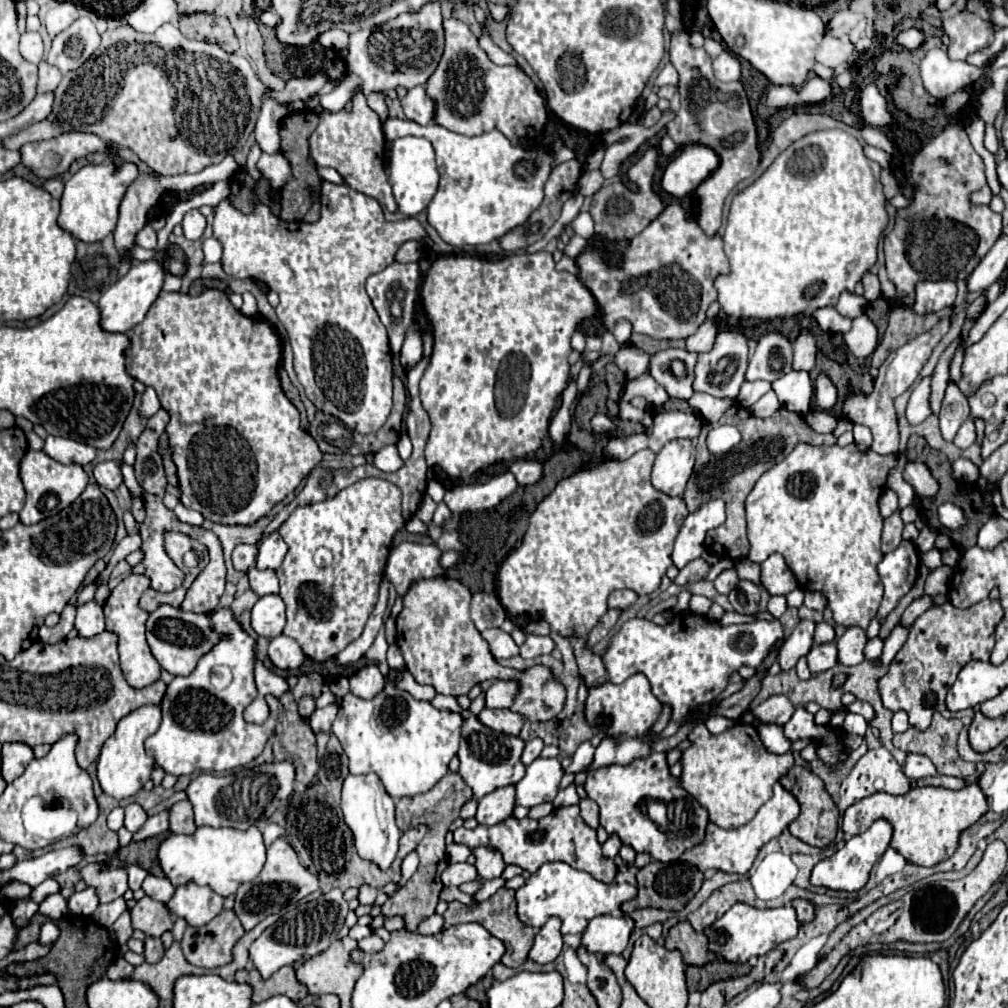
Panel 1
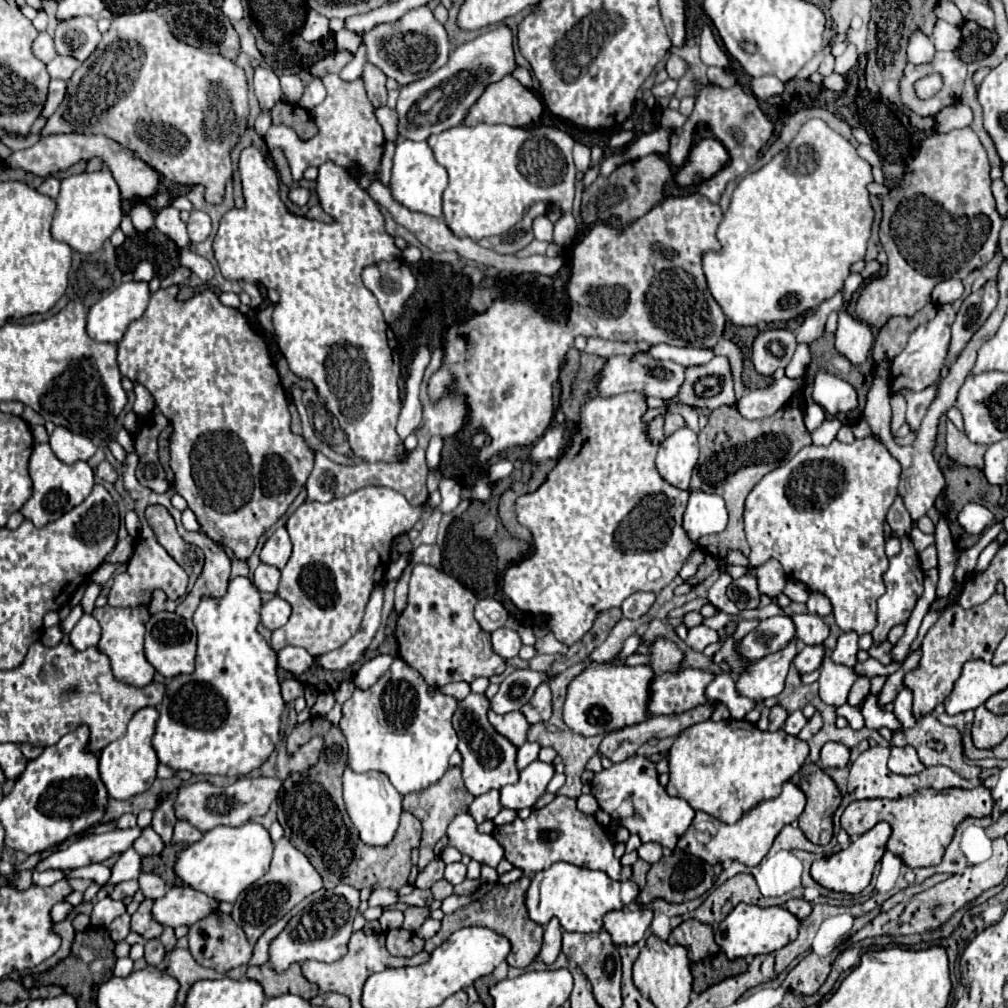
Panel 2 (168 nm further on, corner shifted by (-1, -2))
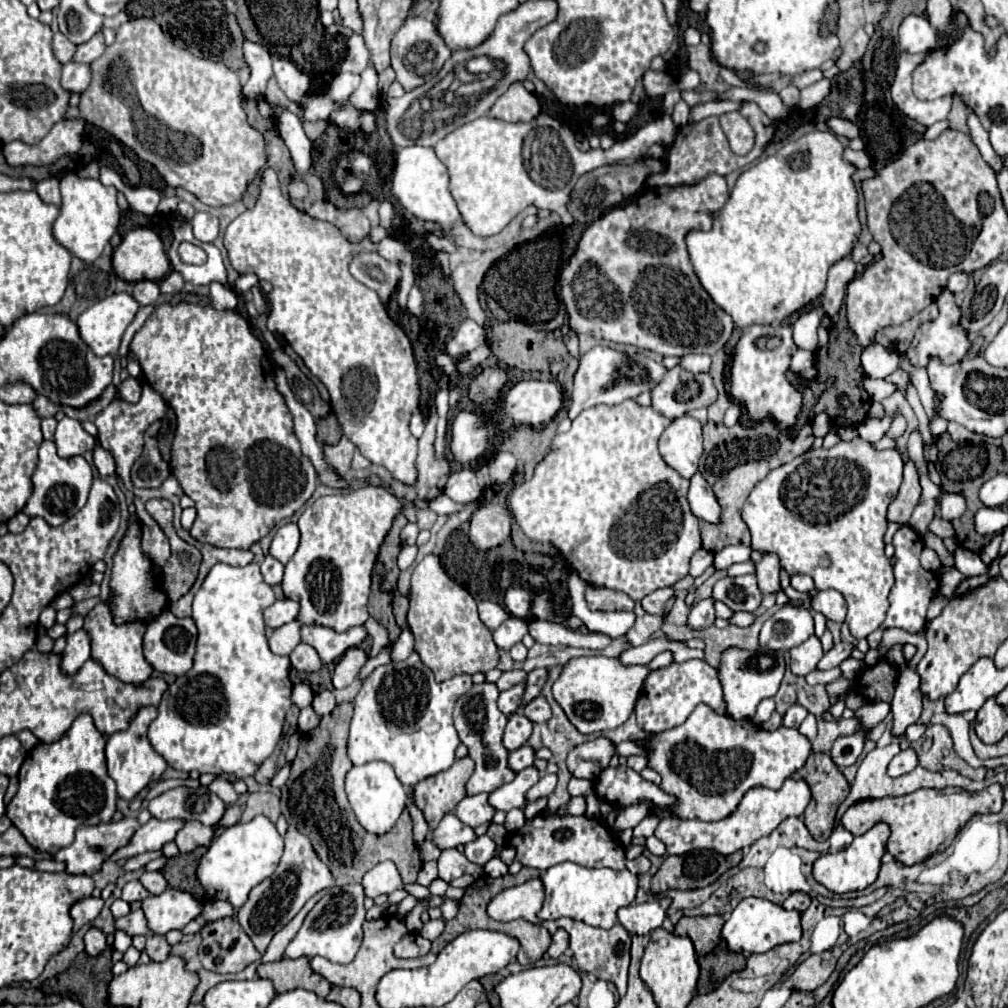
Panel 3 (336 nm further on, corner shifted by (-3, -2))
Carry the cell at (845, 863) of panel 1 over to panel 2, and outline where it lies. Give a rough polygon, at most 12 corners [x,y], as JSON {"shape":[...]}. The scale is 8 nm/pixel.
{"shape":[[875,824],[849,848],[815,860],[811,876],[827,890],[859,894],[891,836]]}

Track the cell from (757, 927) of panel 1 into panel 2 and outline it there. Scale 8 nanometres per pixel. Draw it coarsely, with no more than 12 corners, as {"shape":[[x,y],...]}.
{"shape":[[737,904],[715,926],[729,960],[771,954],[797,938],[781,906]]}

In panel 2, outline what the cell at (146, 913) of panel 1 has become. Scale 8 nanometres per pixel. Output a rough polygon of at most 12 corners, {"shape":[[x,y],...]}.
{"shape":[[143,900],[131,916],[131,930],[159,938],[163,926],[151,916],[153,900]]}

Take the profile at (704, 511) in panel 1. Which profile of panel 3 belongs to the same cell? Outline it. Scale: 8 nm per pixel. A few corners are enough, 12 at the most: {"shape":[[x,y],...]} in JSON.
{"shape":[[697,472],[691,478],[689,502],[697,518],[717,524],[719,502]]}

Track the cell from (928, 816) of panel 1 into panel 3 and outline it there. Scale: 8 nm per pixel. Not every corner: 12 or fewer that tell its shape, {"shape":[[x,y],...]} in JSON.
{"shape":[[1001,784],[915,790],[853,804],[841,824],[891,826],[905,866],[943,852],[975,814],[999,812]]}

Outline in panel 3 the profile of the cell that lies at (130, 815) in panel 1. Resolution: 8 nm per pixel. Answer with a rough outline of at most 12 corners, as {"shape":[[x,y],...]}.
{"shape":[[139,822],[85,826],[53,854],[67,874],[95,874],[129,844]]}

